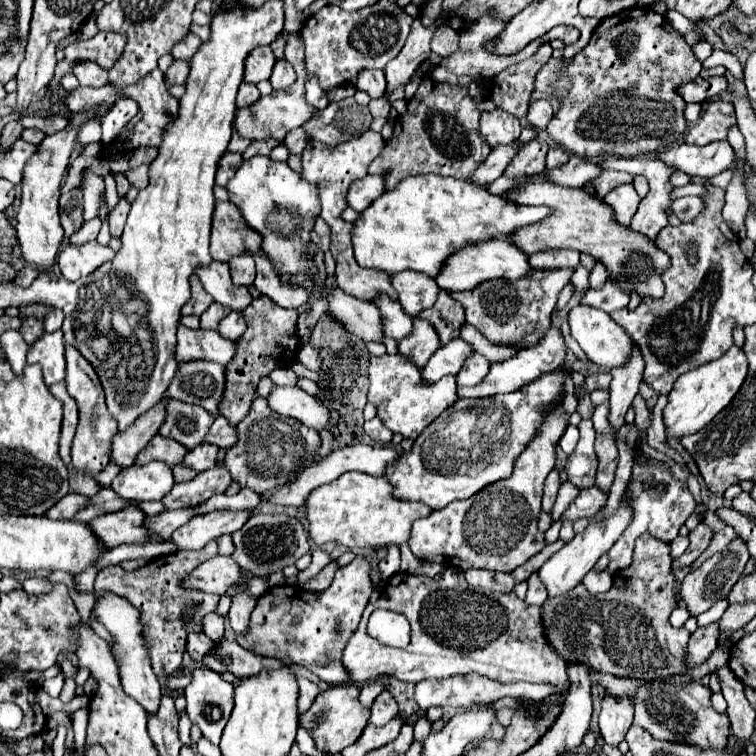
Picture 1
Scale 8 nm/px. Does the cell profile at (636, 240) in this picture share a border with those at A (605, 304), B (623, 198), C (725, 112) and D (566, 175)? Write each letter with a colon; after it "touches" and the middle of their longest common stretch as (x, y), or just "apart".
A: touches (618, 286)
B: touches (613, 213)
C: apart
D: touches (565, 185)

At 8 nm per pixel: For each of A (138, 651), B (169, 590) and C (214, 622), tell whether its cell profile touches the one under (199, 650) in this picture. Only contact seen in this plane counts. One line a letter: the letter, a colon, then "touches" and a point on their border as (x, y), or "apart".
A: apart
B: touches (188, 636)
C: touches (208, 636)

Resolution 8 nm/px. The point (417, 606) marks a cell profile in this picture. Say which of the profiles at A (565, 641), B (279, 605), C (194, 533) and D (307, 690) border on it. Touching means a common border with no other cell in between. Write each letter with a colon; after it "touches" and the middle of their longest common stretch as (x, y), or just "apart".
A: touches (548, 639)
B: touches (348, 642)
C: apart
D: apart

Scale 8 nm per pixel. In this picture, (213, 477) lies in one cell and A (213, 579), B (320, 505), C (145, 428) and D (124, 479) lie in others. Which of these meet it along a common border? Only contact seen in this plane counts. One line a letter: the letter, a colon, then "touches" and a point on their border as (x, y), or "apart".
A: apart
B: apart
C: apart
D: touches (168, 492)

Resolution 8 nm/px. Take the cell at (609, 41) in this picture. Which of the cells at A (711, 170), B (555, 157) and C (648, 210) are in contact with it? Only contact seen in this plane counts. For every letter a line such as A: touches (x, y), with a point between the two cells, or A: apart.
A: touches (668, 148)
B: touches (562, 148)
C: touches (632, 157)

